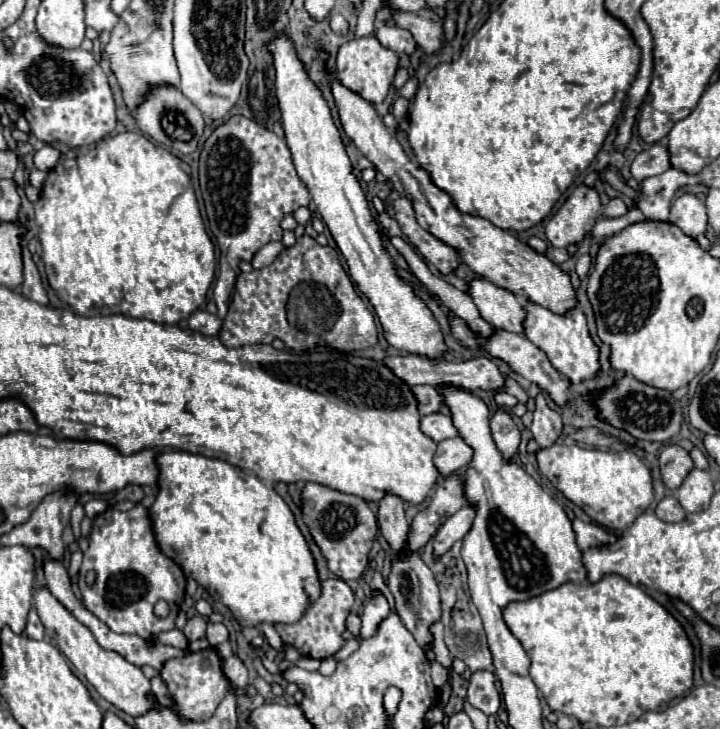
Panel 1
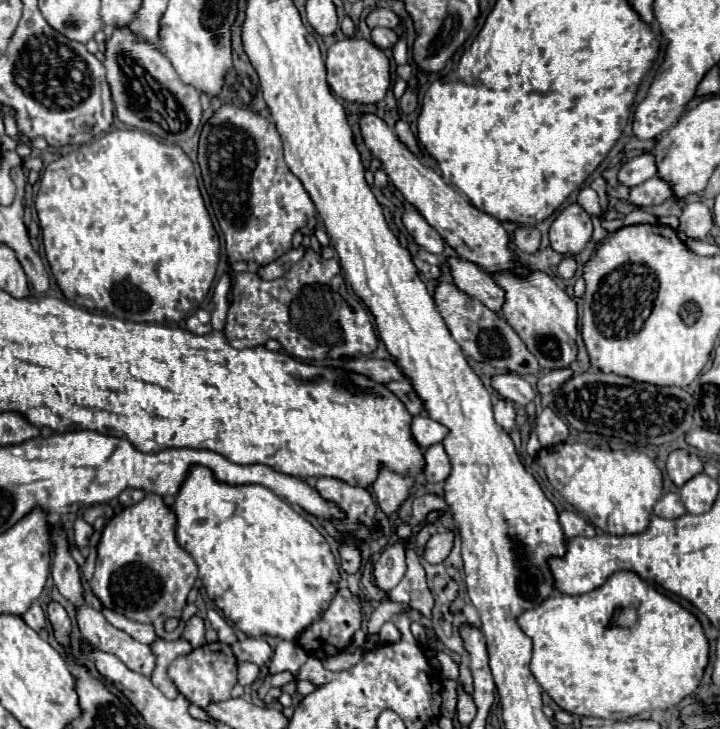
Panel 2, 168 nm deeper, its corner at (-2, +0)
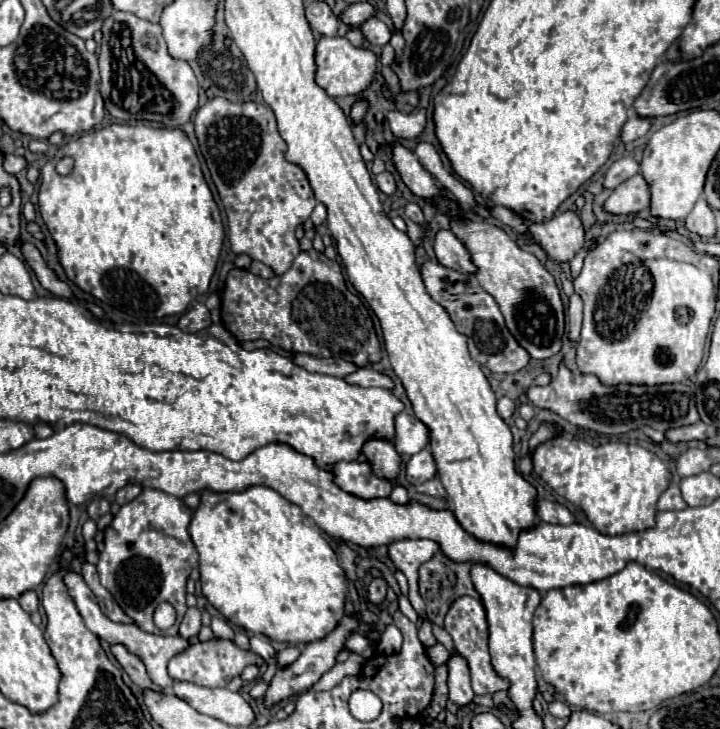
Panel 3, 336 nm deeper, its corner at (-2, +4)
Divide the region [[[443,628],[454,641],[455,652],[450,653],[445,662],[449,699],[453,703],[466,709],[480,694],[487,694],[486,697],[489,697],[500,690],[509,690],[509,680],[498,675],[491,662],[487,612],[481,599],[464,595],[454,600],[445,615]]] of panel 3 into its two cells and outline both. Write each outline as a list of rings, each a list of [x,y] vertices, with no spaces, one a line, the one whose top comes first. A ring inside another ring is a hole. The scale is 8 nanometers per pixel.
[[[460,596],[452,602],[444,618],[443,628],[454,641],[454,649],[466,659],[471,674],[471,686],[477,697],[487,694],[486,697],[500,690],[509,690],[509,680],[496,673],[489,653],[489,628],[487,612],[481,599],[473,596]]]
[[[457,651],[450,653],[446,663],[448,670],[447,686],[449,699],[463,709],[467,708],[477,696],[471,686],[468,662]]]

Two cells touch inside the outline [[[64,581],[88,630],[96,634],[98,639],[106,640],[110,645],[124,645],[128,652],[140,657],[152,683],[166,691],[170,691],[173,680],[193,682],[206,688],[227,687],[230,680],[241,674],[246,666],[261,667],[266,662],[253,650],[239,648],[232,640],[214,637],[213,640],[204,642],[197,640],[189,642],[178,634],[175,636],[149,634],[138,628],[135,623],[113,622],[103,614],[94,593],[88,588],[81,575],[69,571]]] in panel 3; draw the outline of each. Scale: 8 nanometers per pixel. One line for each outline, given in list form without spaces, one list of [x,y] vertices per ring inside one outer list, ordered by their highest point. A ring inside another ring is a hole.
[[[69,571],[66,573],[64,581],[68,587],[70,596],[72,596],[76,604],[76,609],[80,612],[80,616],[82,616],[88,630],[96,634],[98,639],[106,640],[110,645],[124,645],[128,652],[140,657],[140,660],[142,660],[144,666],[146,666],[146,672],[150,680],[152,680],[152,683],[156,684],[157,687],[162,687],[166,691],[170,691],[173,679],[170,677],[167,670],[169,661],[175,654],[188,648],[190,642],[180,637],[178,634],[175,636],[149,634],[138,628],[135,623],[124,624],[113,622],[108,616],[103,614],[100,606],[98,606],[96,597],[94,597],[94,593],[88,588],[81,575],[74,571]]]
[[[214,637],[204,642],[190,642],[188,648],[170,659],[167,670],[173,680],[193,682],[206,688],[223,688],[227,687],[232,678],[241,674],[246,666],[261,667],[265,662],[253,650],[239,648],[232,640]]]

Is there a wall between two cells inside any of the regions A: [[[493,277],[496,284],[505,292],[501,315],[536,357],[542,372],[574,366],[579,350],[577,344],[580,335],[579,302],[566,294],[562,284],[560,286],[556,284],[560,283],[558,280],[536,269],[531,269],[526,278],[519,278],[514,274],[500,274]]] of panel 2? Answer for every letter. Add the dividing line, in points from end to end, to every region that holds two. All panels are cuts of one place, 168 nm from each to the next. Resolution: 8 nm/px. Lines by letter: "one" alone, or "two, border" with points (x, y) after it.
A: one

